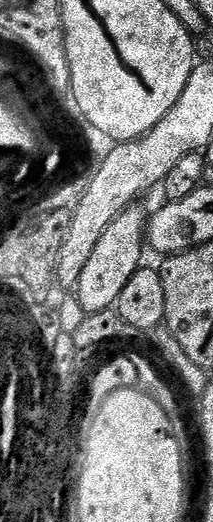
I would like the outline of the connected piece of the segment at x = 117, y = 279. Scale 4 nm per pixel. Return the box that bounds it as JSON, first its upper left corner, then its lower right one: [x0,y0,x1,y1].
[76,207,146,315]

